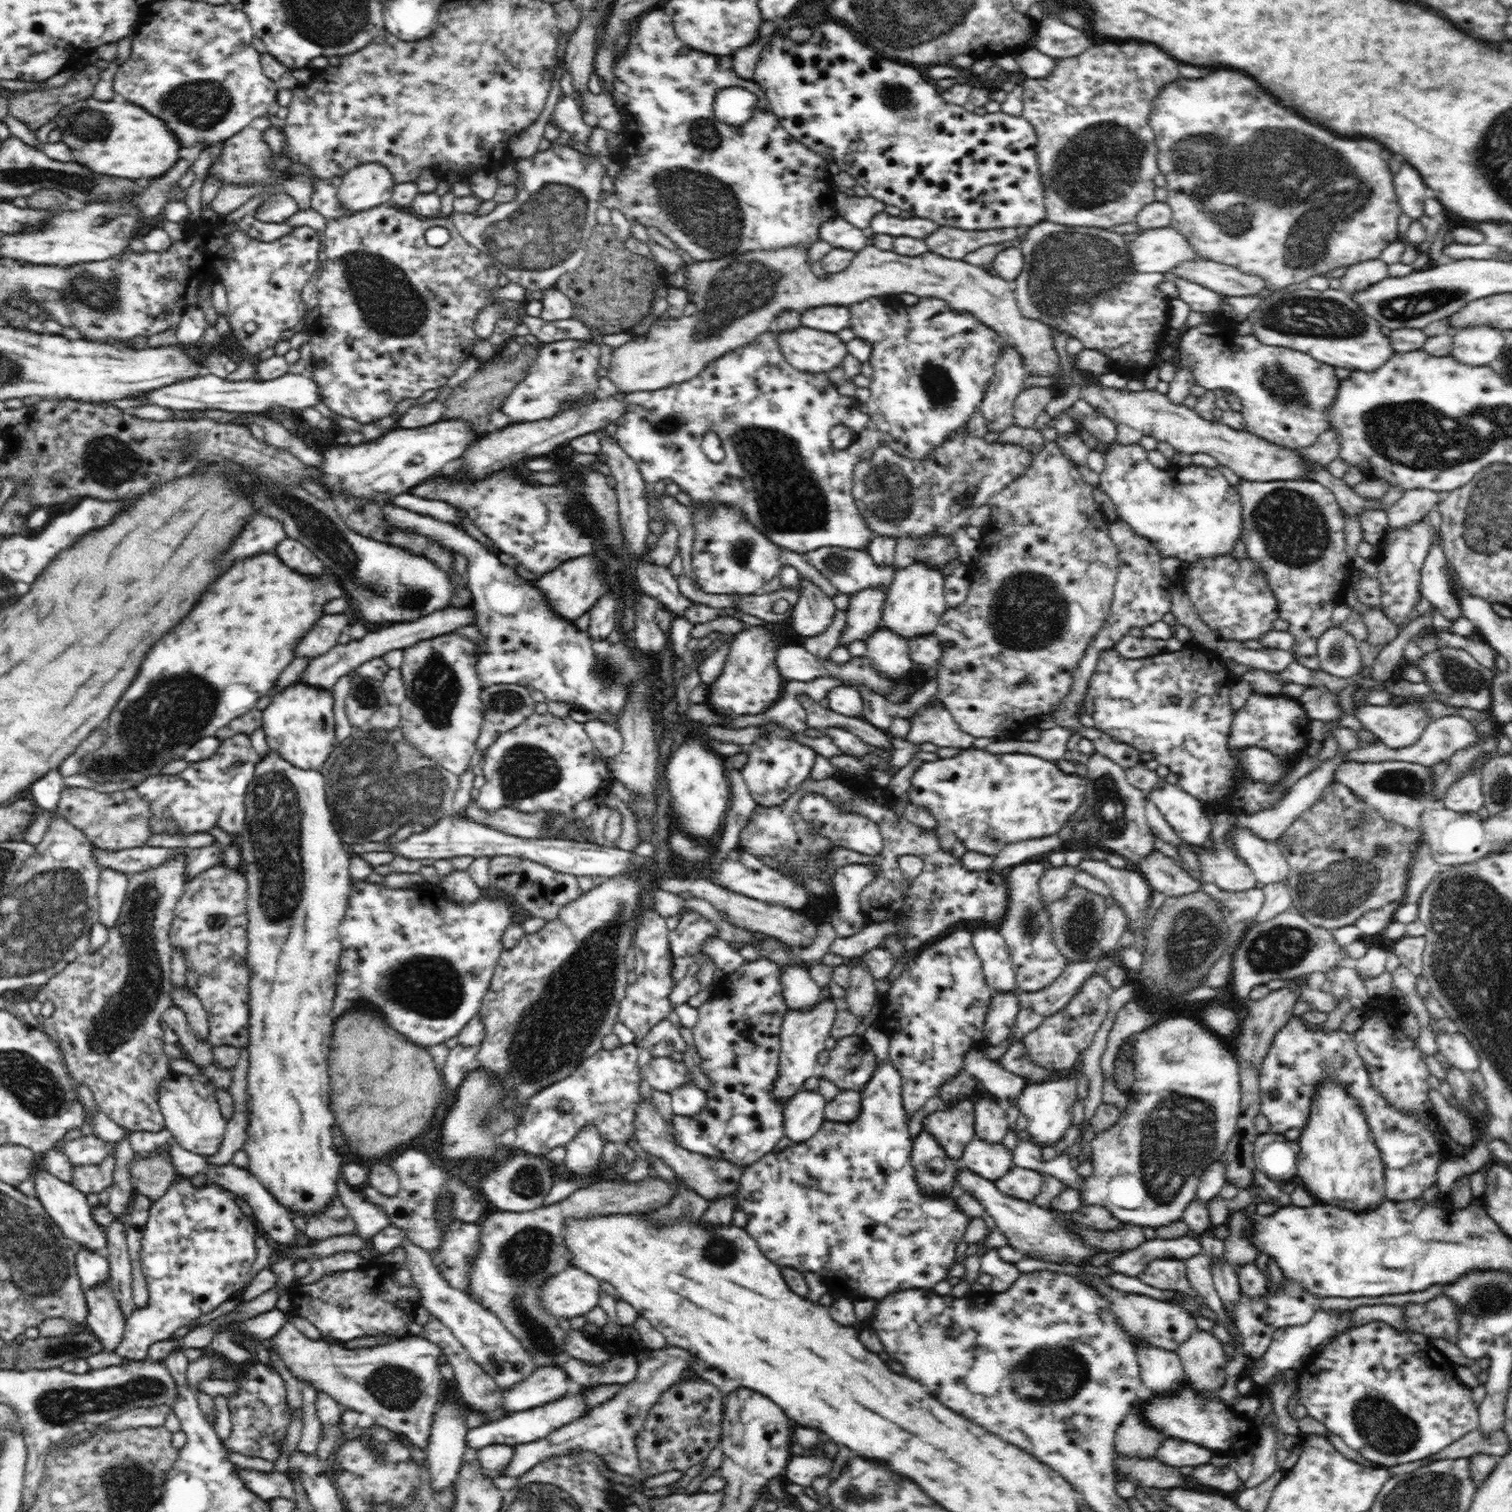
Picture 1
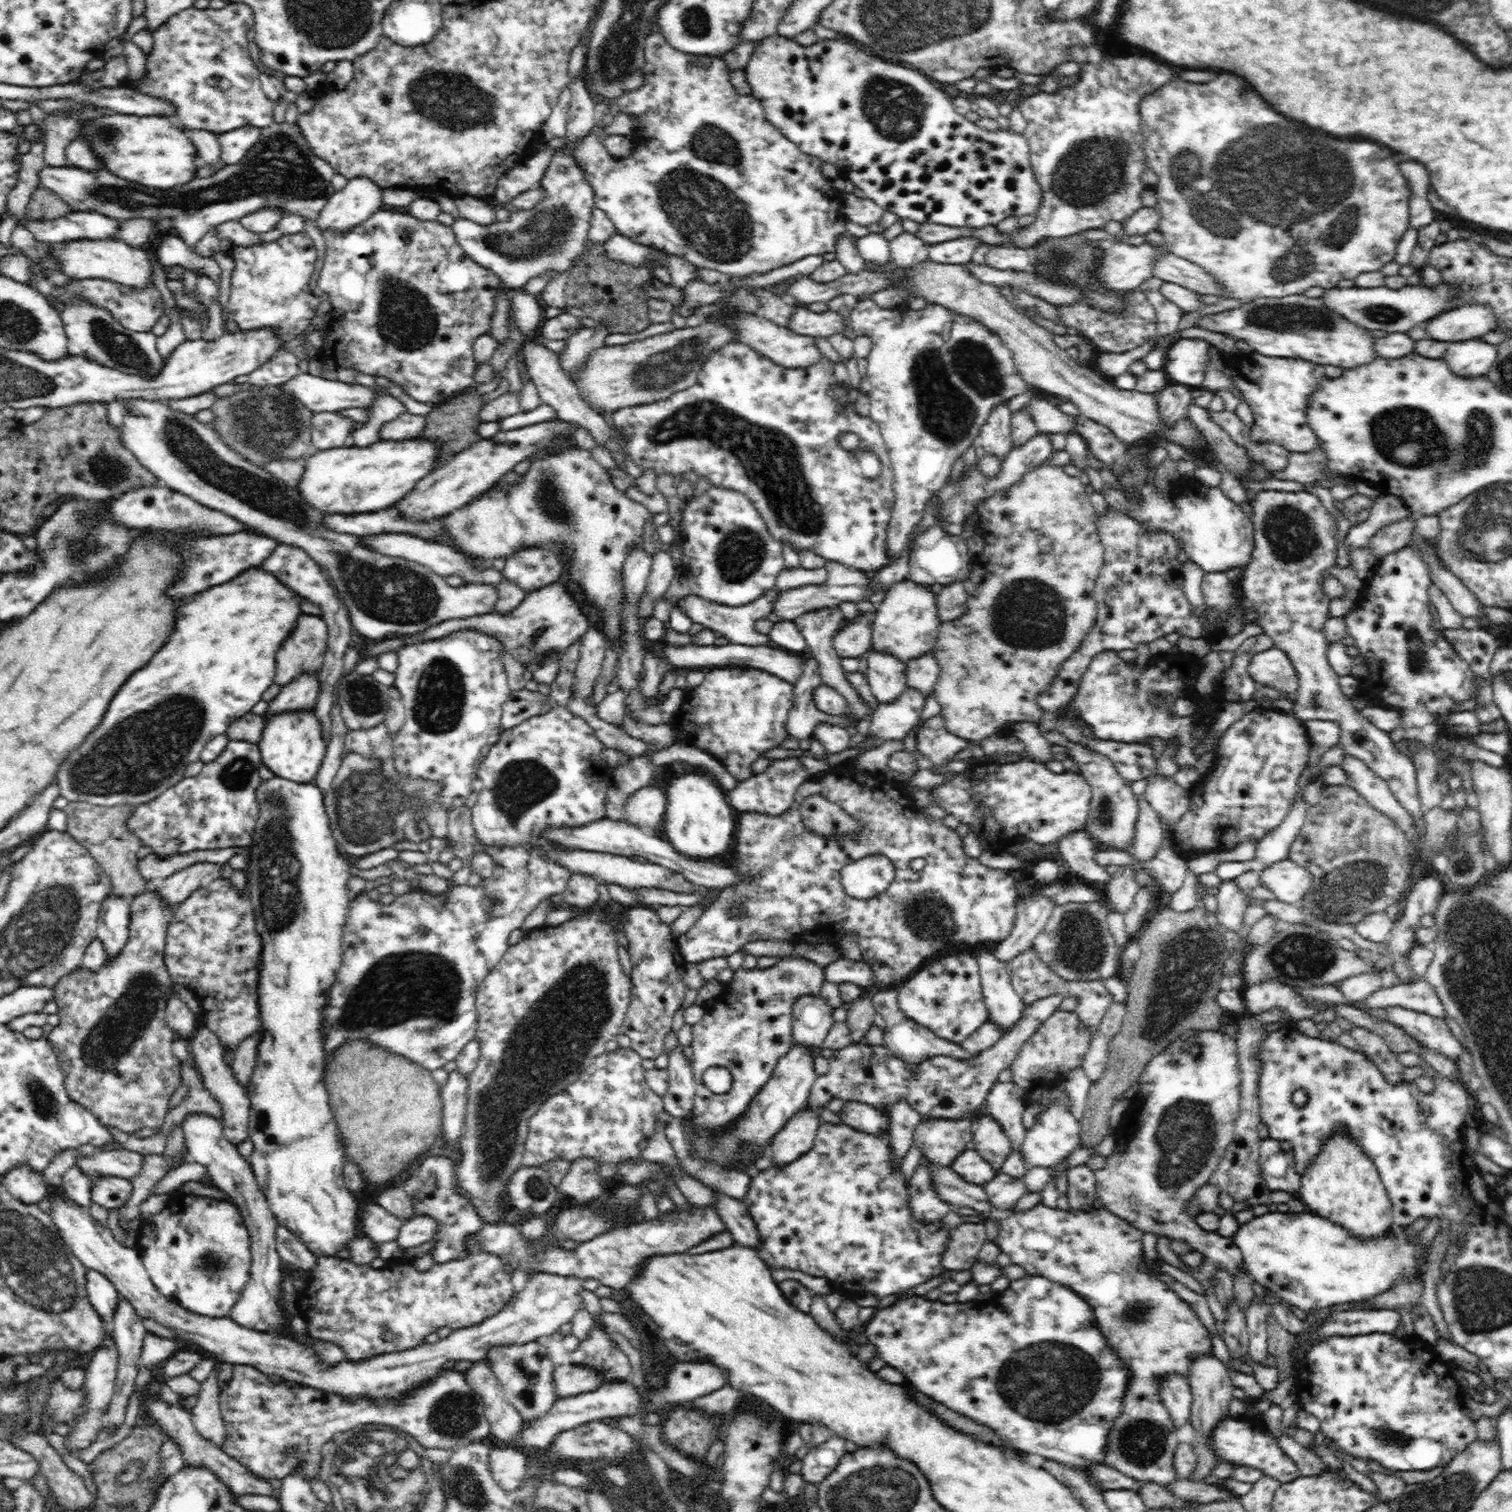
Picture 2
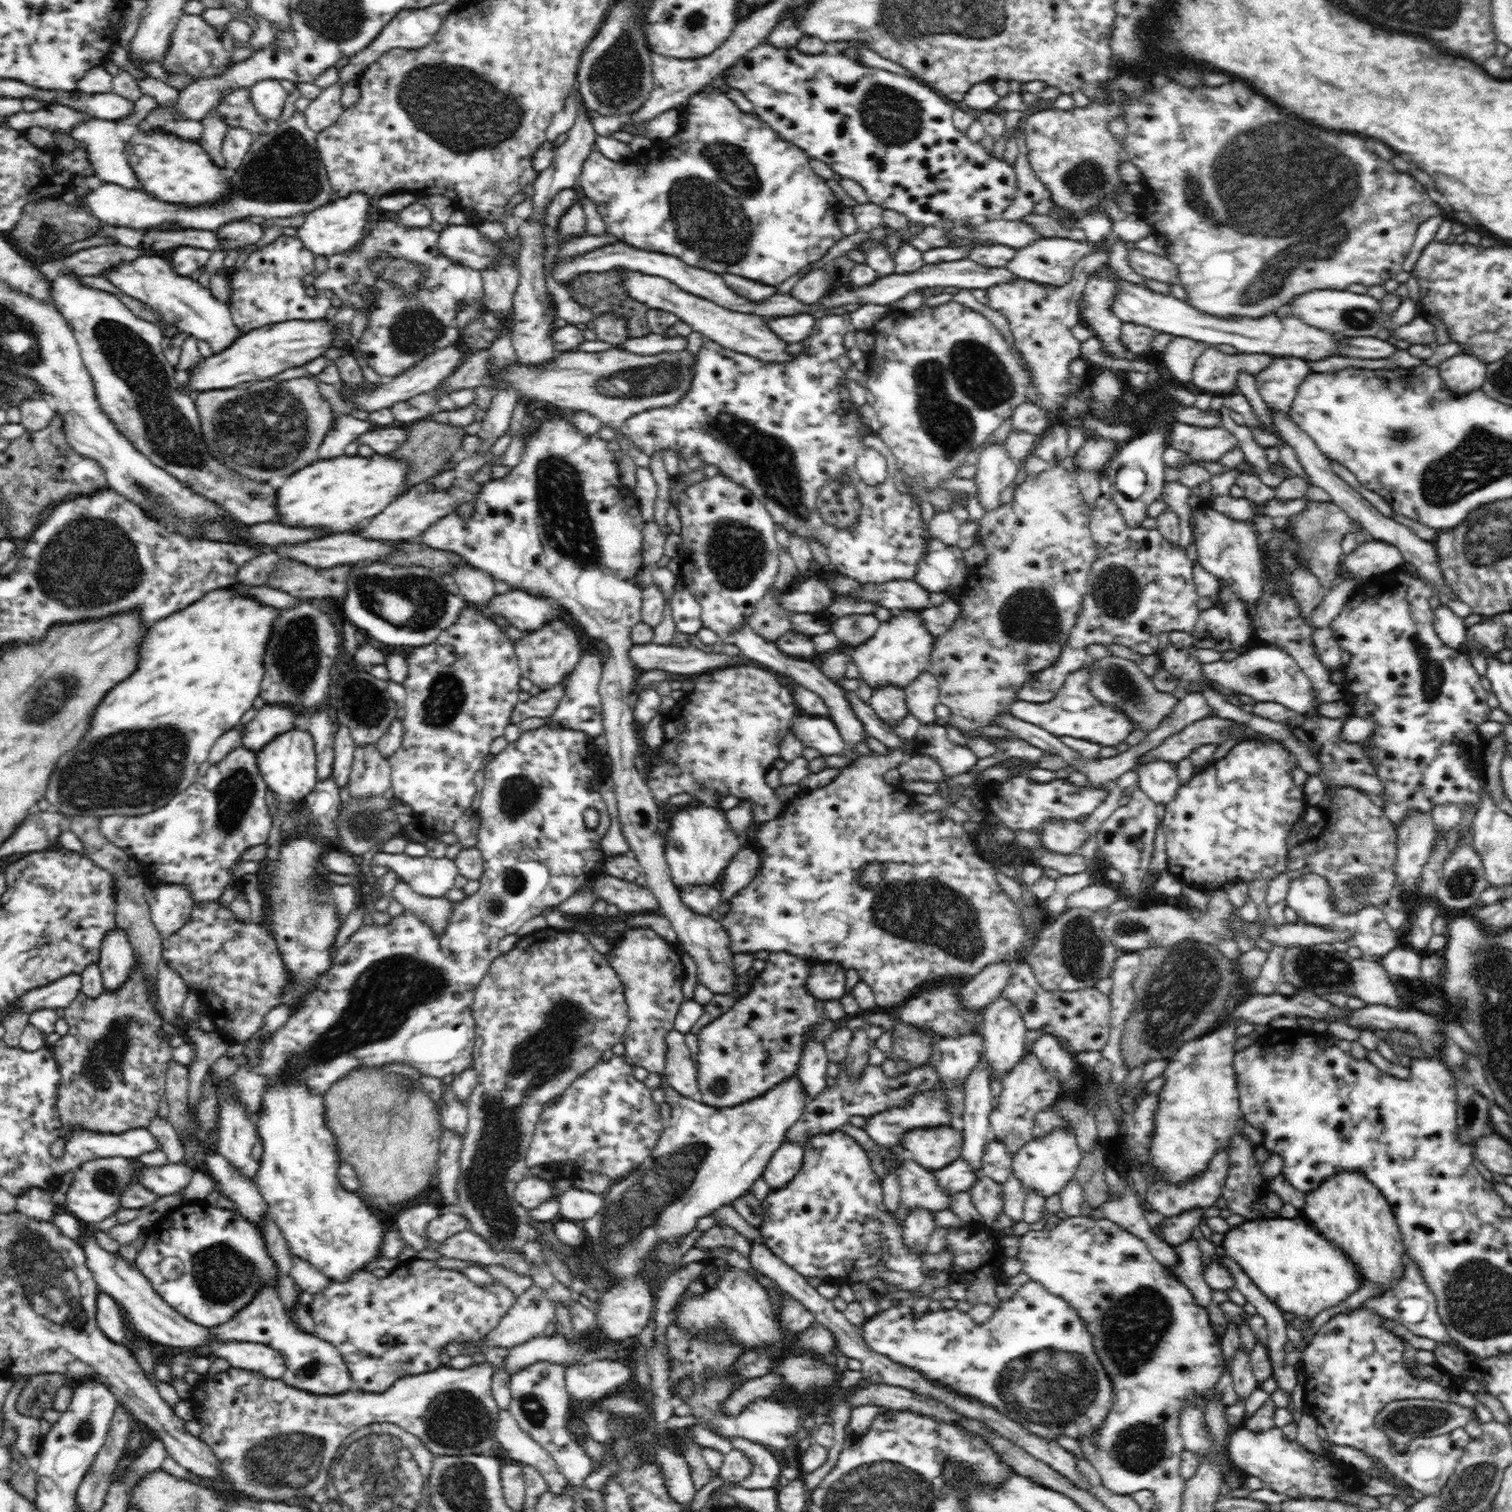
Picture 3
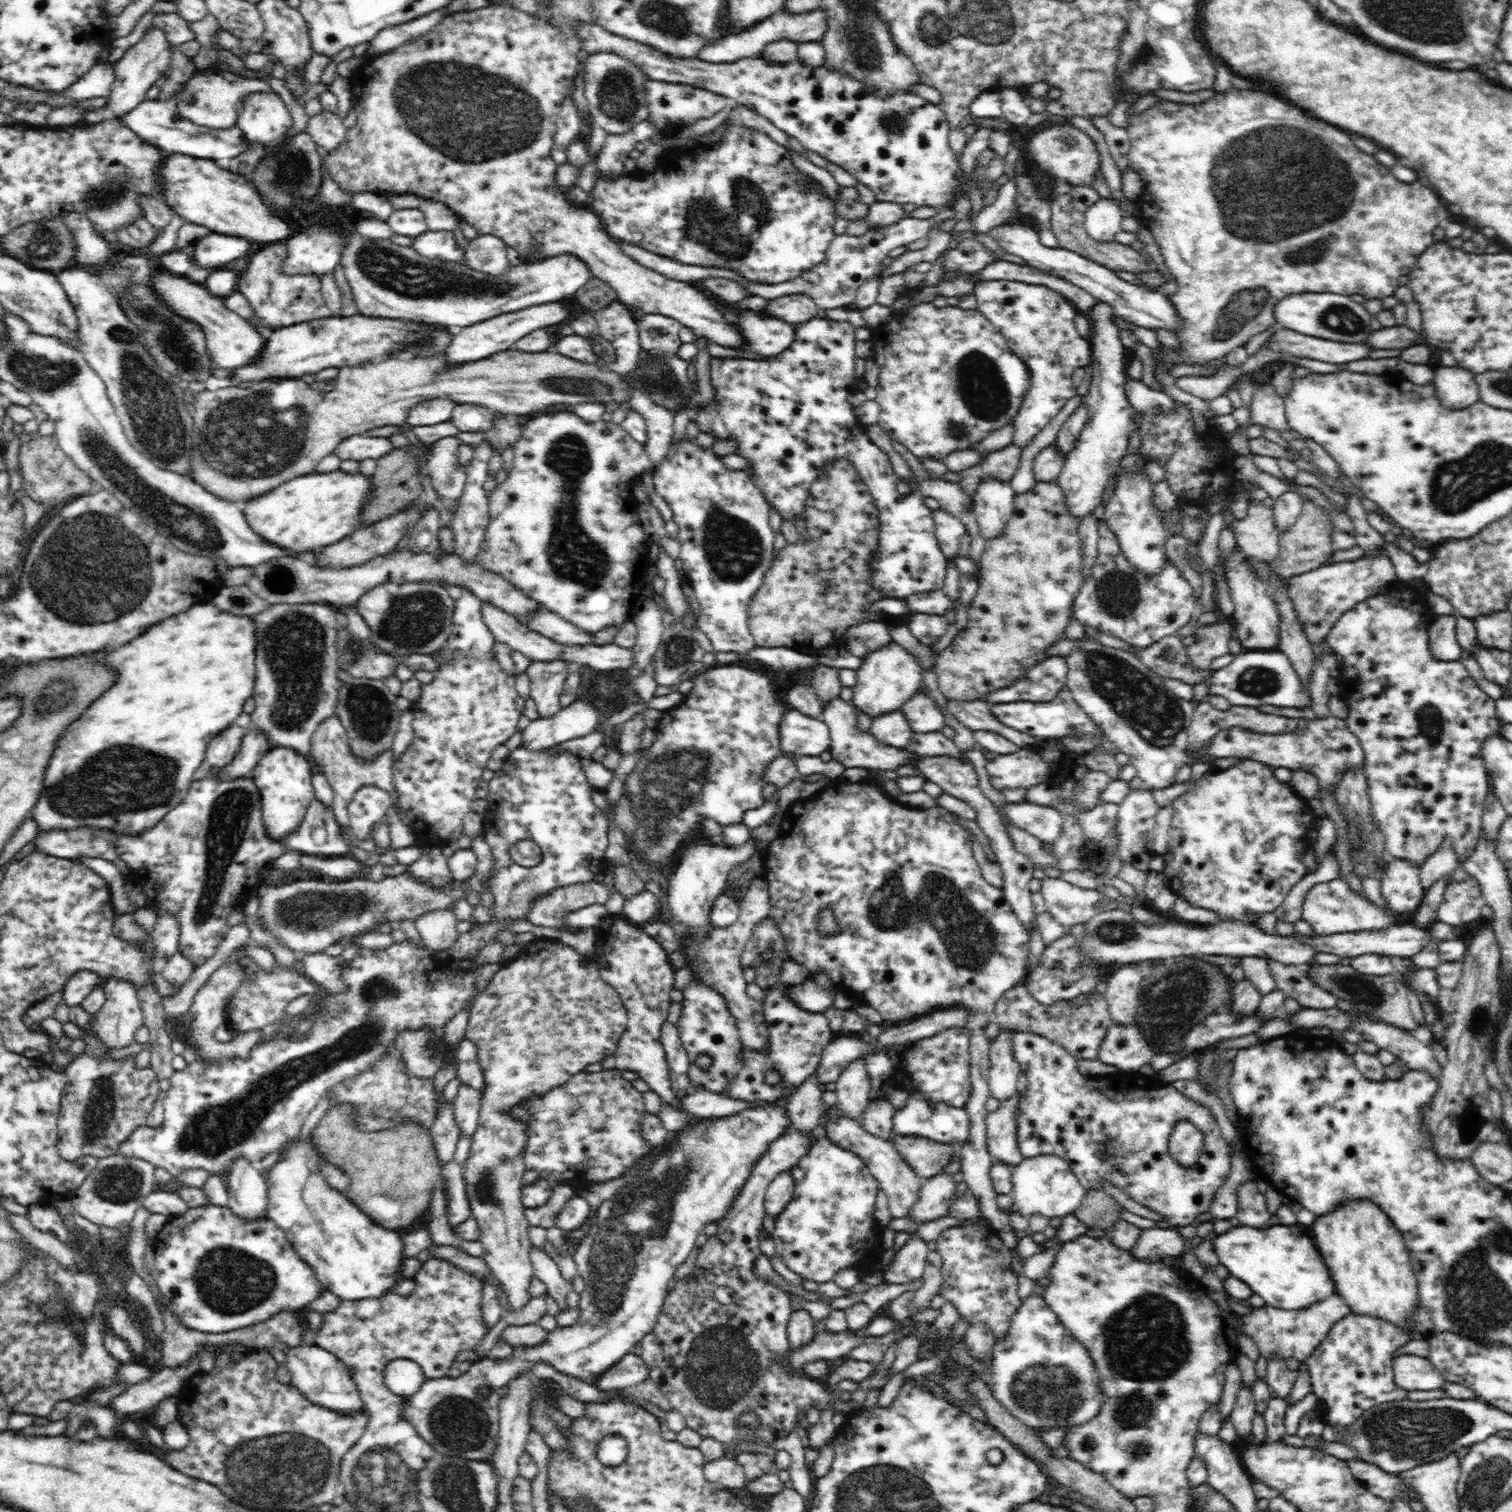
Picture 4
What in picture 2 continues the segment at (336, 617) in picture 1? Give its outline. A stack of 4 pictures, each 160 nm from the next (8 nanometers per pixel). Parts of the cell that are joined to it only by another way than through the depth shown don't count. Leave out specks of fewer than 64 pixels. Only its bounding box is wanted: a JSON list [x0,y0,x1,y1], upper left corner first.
[274,616,329,687]

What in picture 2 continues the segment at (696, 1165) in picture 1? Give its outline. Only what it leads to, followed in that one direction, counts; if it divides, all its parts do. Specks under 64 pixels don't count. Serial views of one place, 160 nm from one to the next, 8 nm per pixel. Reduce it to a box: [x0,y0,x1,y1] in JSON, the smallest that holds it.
[714,1190,760,1251]

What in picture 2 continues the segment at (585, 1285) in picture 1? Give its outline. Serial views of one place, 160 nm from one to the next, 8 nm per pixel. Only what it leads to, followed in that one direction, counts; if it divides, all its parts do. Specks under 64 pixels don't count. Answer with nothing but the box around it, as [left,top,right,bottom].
[47,1194,584,1399]

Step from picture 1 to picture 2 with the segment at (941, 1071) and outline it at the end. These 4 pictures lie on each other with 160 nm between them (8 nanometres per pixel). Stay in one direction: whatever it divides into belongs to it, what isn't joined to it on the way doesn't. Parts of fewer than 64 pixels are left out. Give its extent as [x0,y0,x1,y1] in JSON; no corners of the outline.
[889,950,989,1171]

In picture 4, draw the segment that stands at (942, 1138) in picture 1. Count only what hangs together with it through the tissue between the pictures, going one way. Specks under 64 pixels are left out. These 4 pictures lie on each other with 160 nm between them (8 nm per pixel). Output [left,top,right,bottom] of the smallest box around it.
[892,1136,956,1181]

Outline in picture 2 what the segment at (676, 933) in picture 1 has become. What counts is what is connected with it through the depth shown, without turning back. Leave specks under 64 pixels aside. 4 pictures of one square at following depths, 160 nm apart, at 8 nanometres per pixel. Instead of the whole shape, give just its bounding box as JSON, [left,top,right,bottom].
[677,760,1020,990]

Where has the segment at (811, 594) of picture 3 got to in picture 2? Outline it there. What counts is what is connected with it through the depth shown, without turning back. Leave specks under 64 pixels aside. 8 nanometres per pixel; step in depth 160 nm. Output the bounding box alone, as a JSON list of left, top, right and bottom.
[674,588,778,647]

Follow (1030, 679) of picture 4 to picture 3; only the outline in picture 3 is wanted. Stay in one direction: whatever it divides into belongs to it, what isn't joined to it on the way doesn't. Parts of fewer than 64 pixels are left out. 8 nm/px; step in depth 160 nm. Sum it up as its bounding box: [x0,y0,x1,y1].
[1017,495,1202,704]

